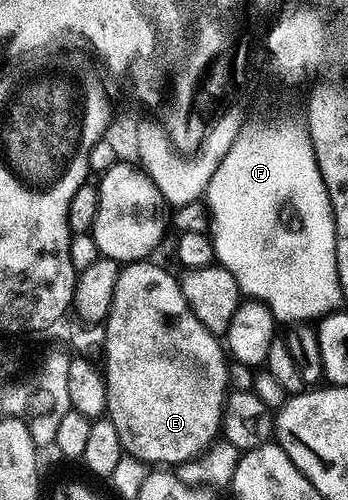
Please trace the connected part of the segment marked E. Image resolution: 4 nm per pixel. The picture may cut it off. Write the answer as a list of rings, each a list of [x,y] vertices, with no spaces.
[[[154,260],[123,265],[118,271],[112,308],[105,323],[106,414],[116,424],[120,444],[129,457],[145,464],[174,468],[177,462],[205,455],[215,445],[214,437],[224,426],[224,415],[231,389],[228,354],[223,343],[196,320],[184,300],[181,281],[173,278]]]

